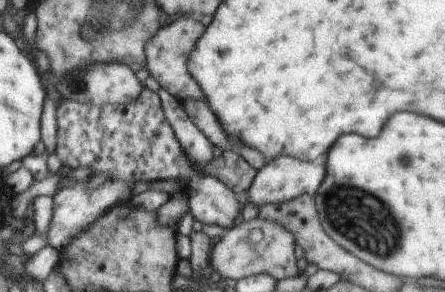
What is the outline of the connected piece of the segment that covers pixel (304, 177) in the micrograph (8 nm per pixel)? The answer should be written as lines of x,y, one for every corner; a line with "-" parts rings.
289,155
277,156
277,158
274,158
262,169
258,170
253,182
239,199
242,204
249,202
260,209
265,204
288,203
295,197
305,193
313,197
315,192
319,190
325,174
327,174
325,162
327,162
327,156
319,156
313,162
297,160

